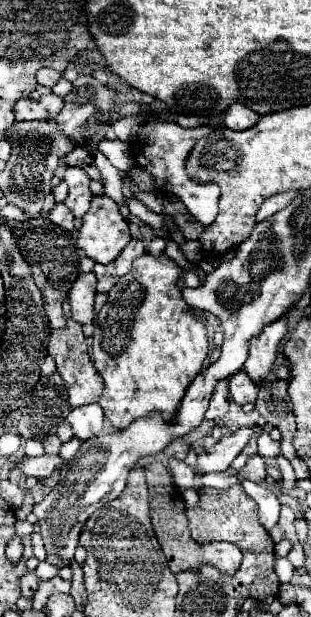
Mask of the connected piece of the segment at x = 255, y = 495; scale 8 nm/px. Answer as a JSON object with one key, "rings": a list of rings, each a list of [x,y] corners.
{"rings":[[[243,480],[243,482],[240,483],[245,492],[247,492],[247,494],[255,500],[257,506],[259,506],[259,510],[257,510],[259,522],[261,522],[267,530],[271,530],[271,528],[277,524],[277,520],[279,520],[279,510],[281,510],[281,504],[279,504],[277,494],[269,488],[249,480]]]}

